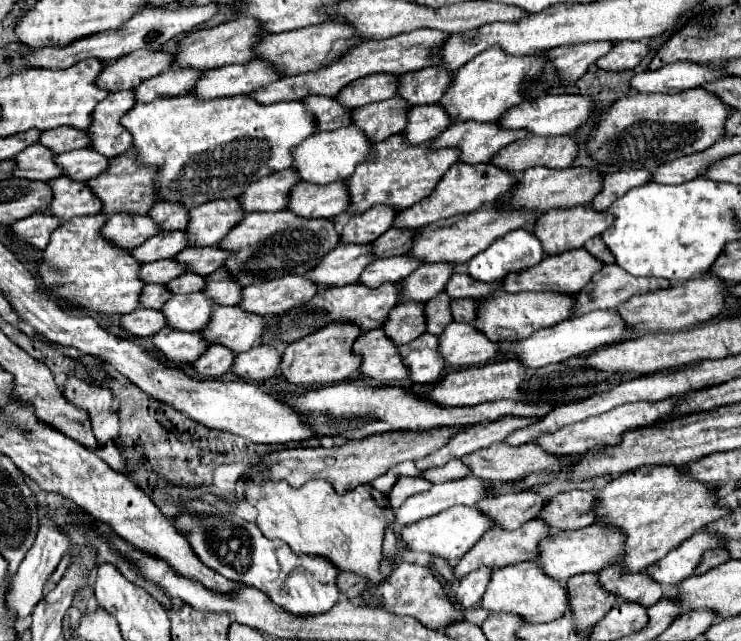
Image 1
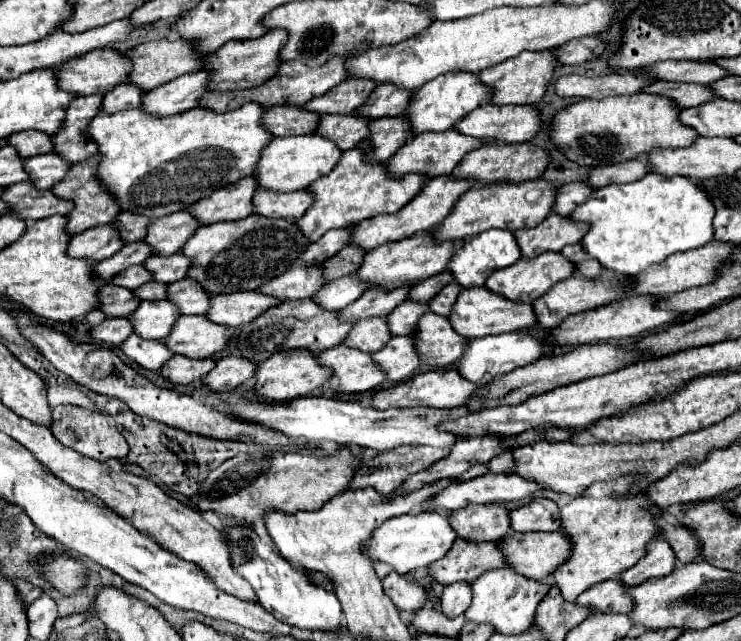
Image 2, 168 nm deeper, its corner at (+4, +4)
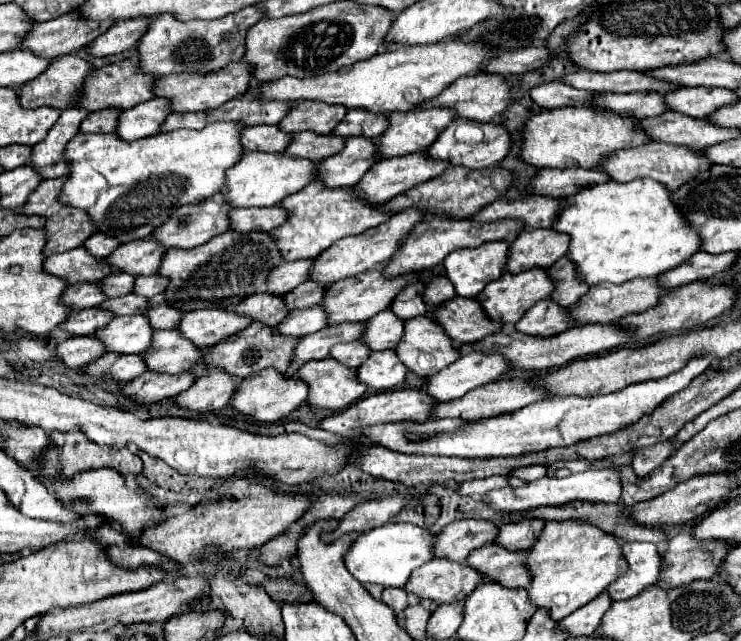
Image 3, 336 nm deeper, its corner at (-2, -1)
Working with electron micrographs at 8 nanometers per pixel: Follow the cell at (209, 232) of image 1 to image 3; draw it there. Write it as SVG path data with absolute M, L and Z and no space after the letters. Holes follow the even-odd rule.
M149 236L145 240L119 246L113 254L105 258L105 262L109 262L109 266L115 272L125 272L133 276L151 276L157 272L157 266L163 254L165 254L165 248L159 246L159 242L155 242Z

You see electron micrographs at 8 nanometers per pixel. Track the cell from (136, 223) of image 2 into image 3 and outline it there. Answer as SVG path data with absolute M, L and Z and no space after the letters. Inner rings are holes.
M93 234L83 242L85 250L89 250L89 254L93 258L105 258L107 254L111 254L117 248L117 240L105 234Z

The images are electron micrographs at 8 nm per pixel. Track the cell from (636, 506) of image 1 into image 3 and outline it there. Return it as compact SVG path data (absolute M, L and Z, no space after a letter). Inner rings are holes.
M547 522L541 538L531 546L529 556L523 560L531 574L529 600L537 608L549 610L553 620L563 620L573 610L597 598L615 578L625 574L627 562L621 556L621 540L605 534L587 522Z

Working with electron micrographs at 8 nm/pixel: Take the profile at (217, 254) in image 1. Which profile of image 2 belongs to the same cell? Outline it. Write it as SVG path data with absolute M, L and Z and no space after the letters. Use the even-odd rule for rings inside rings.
M181 253L171 257L149 257L143 265L149 267L155 281L171 283L187 277L187 269L191 269L191 257L183 257Z

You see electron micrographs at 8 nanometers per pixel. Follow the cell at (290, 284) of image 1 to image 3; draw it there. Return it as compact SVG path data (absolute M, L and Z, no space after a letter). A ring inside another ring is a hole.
M193 310L185 312L177 330L183 338L193 342L197 348L209 348L221 338L243 330L253 320L247 316L239 316L233 310Z

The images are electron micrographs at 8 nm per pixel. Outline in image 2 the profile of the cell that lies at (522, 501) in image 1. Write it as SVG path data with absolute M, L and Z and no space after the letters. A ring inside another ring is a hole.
M467 505L451 513L451 527L471 541L497 541L511 529L505 505Z

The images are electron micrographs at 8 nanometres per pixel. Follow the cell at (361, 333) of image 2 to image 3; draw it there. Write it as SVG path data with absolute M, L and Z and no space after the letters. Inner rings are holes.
M355 340L355 342L349 342L349 344L337 344L333 346L331 350L331 356L333 360L345 364L345 366L351 366L351 368L359 368L365 358L369 358L369 348L361 342L361 340Z

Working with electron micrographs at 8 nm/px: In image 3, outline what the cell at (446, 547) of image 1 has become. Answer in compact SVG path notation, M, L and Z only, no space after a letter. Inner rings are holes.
M385 524L359 534L349 552L345 554L345 566L361 584L381 584L381 586L405 586L411 572L425 562L433 560L433 536L415 524Z

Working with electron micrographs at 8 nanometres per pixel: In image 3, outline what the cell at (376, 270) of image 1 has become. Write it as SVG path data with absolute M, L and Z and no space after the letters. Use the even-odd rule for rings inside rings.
M313 306L309 310L293 310L289 312L277 326L275 332L281 336L291 336L291 338L303 338L307 334L313 334L321 328L325 328L325 312L321 306Z

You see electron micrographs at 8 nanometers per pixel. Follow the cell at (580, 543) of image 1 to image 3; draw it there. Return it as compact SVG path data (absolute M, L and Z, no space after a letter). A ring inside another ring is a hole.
M489 544L481 546L481 550L473 550L465 564L485 574L487 580L505 588L529 588L531 576L521 562L525 554L527 552L509 552L501 546Z

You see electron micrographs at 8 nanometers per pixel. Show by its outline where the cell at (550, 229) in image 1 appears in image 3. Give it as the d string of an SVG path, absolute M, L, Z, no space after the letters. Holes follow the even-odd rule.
M523 230L517 240L509 246L505 268L511 274L523 270L549 268L557 258L565 256L569 248L569 236L555 230Z

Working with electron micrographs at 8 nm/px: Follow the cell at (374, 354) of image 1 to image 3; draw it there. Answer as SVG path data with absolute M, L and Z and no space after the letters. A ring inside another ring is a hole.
M325 358L321 362L309 362L297 370L297 378L309 386L307 404L315 408L341 410L357 402L365 394L365 386L357 380L353 368Z

